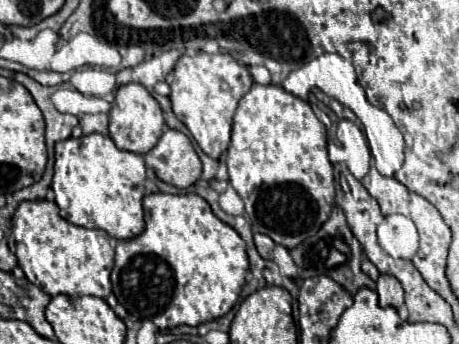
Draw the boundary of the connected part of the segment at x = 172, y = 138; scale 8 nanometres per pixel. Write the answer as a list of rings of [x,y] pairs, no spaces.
[[[167,129],[145,155],[147,167],[165,183],[179,189],[191,187],[201,177],[201,161],[187,135]]]

